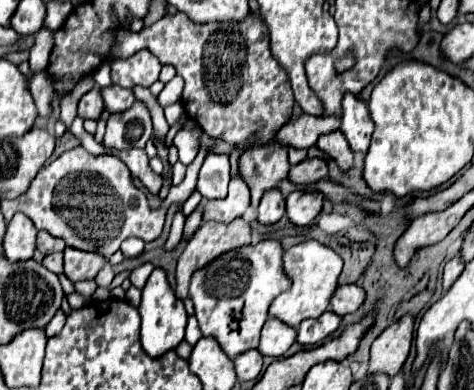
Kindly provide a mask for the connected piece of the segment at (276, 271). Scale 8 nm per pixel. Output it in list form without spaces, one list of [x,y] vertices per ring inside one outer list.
[[[259,241],[243,249],[233,249],[217,257],[205,269],[199,269],[189,287],[189,297],[195,305],[195,317],[203,337],[213,337],[229,359],[257,349],[259,333],[267,321],[267,309],[273,299],[291,285],[283,277],[283,249],[279,241]]]

